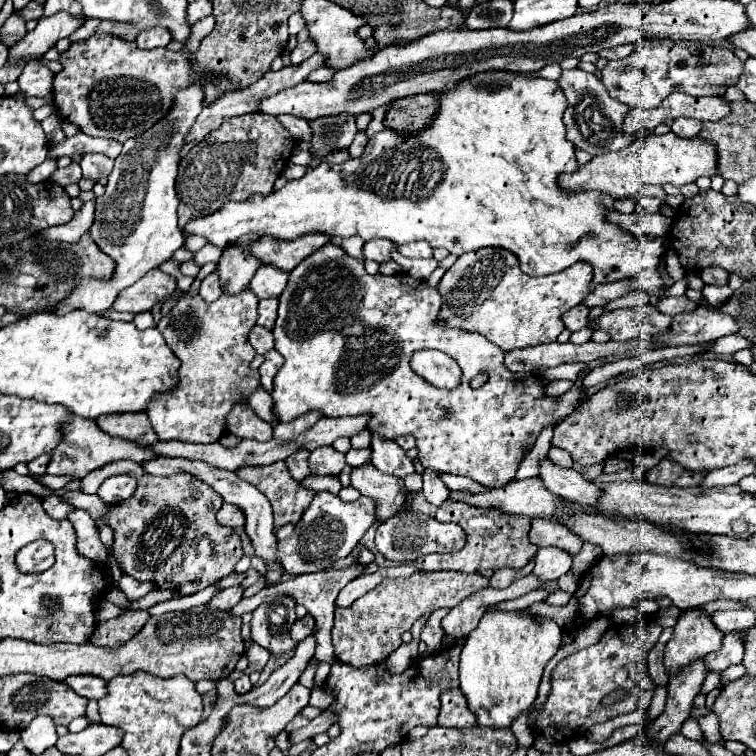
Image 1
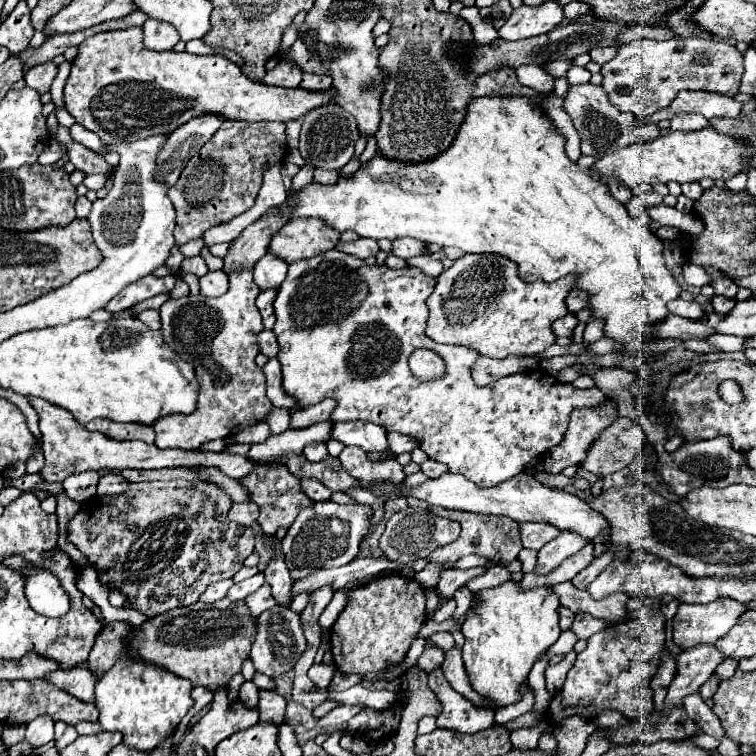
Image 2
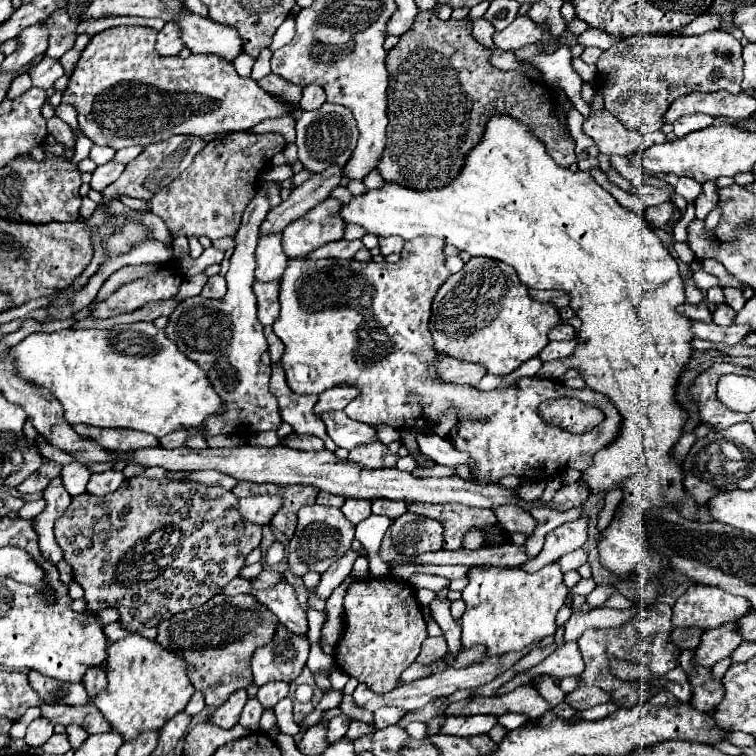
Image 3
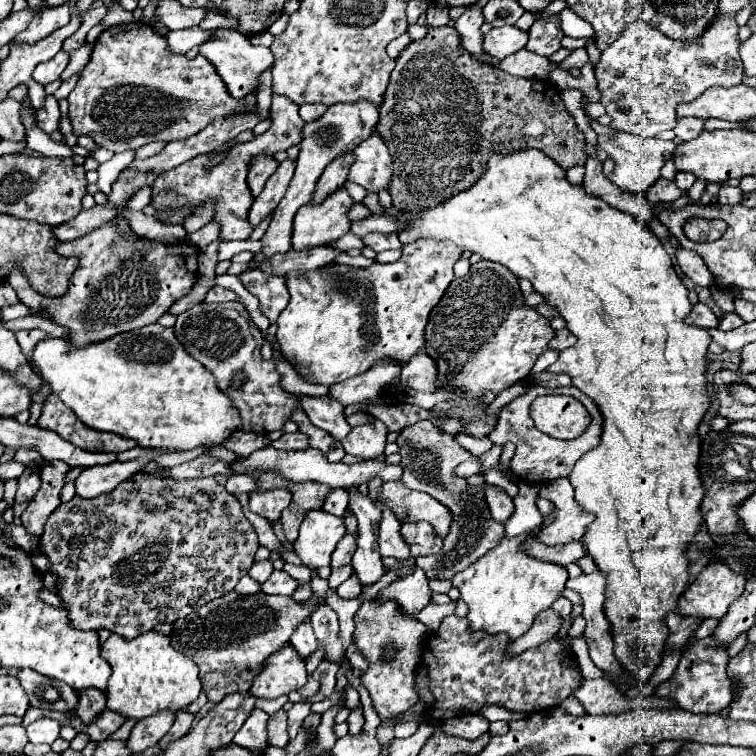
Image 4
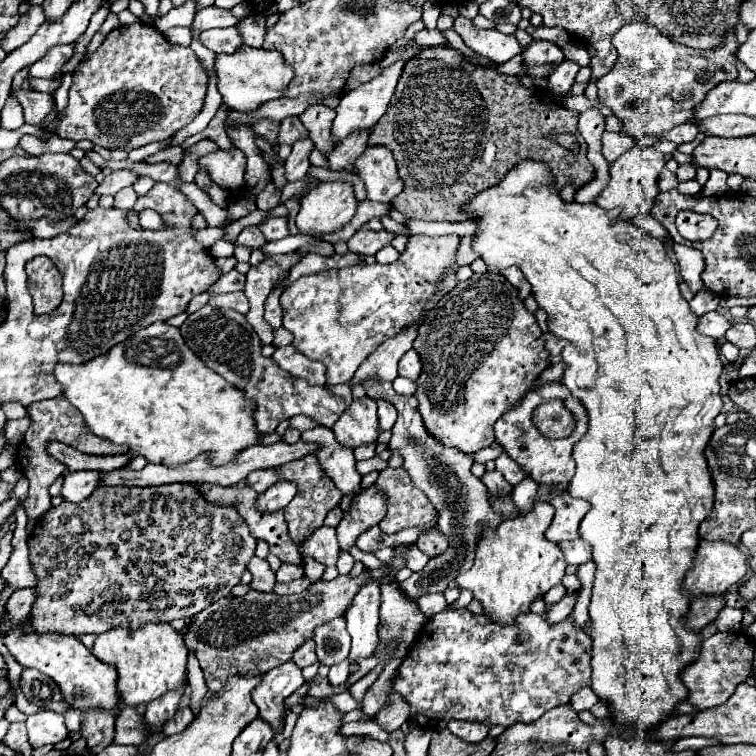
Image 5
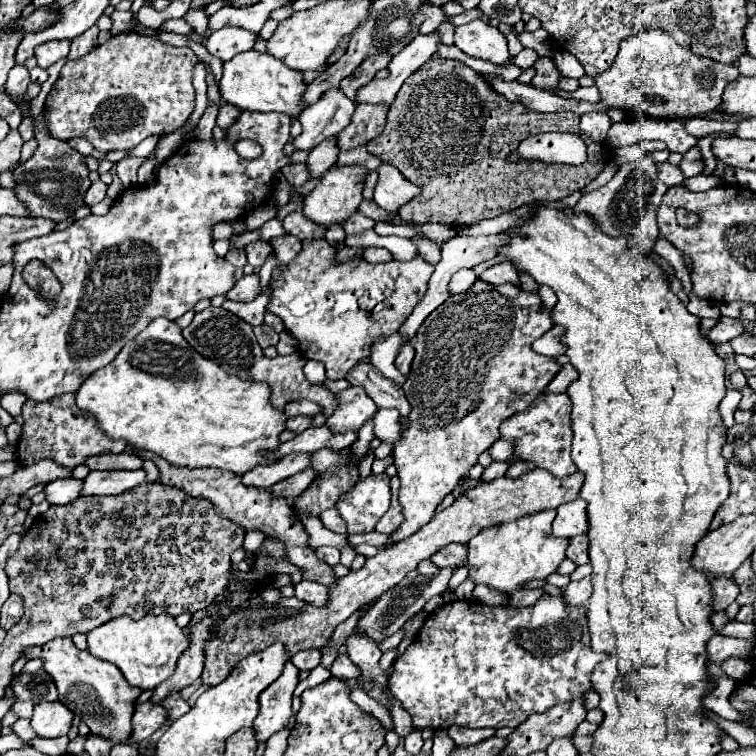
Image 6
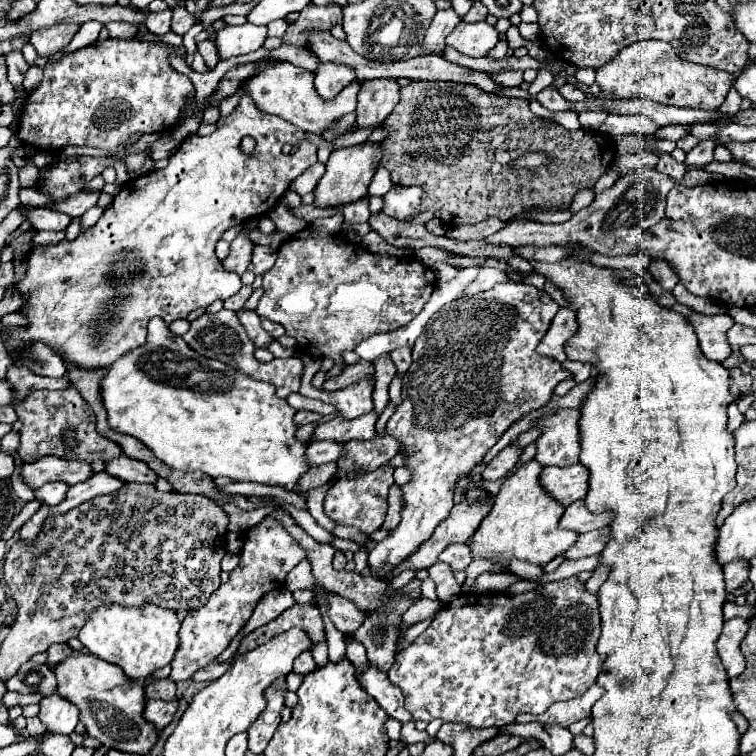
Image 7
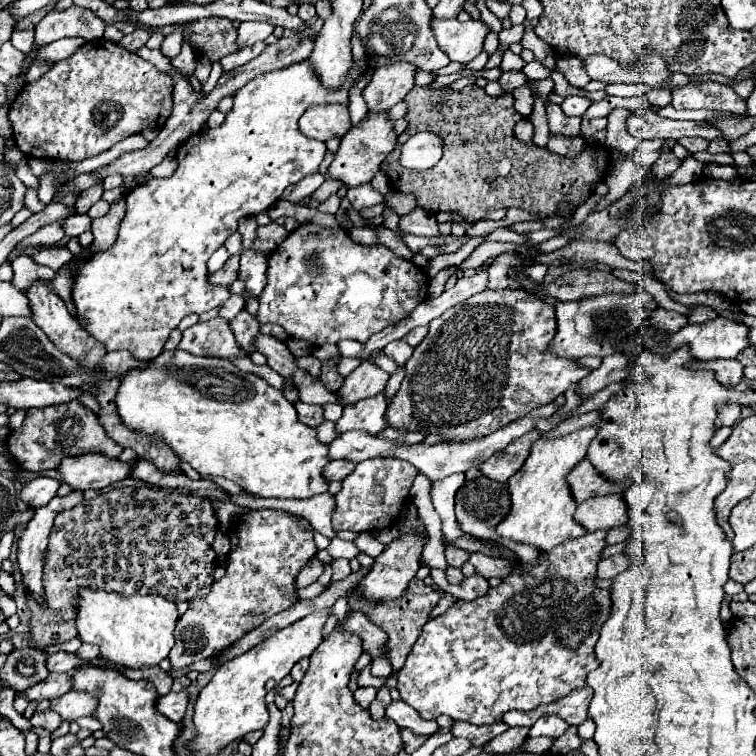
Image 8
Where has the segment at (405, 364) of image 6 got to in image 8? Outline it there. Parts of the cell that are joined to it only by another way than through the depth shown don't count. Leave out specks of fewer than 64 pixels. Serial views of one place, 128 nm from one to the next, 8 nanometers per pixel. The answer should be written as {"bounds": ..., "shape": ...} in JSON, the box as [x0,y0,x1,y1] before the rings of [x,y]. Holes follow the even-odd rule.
{"bounds":[382,340,414,366],"shape":[[[396,340],[396,342],[390,342],[382,352],[384,352],[386,356],[394,358],[398,366],[404,366],[404,364],[406,364],[406,360],[412,356],[412,350],[414,350],[414,348],[412,348],[412,346],[408,346],[406,342]]]}

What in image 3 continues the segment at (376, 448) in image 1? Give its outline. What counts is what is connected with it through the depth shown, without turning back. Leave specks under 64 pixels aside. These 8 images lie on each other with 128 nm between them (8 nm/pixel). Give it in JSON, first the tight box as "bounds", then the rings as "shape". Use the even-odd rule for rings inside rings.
{"bounds":[322,410,376,450],"shape":[[[342,410],[340,412],[324,412],[322,422],[326,424],[328,436],[346,450],[352,450],[358,444],[364,444],[368,440],[374,440],[376,430],[370,424],[360,424],[356,420],[350,420]]]}

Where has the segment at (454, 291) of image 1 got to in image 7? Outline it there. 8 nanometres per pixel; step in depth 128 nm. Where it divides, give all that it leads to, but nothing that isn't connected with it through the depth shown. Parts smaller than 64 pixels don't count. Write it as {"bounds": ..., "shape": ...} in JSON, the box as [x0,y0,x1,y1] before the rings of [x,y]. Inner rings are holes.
{"bounds":[368,282,572,580],"shape":[[[504,282],[496,284],[488,292],[450,302],[428,320],[424,332],[412,348],[414,362],[402,380],[402,404],[386,424],[386,432],[404,444],[402,452],[408,452],[406,466],[414,470],[414,478],[410,484],[402,486],[406,502],[402,522],[370,550],[368,566],[378,578],[392,580],[392,570],[412,556],[418,546],[432,536],[434,528],[448,518],[450,508],[454,506],[452,490],[456,480],[468,476],[468,472],[484,458],[488,448],[496,444],[500,434],[506,432],[506,428],[510,428],[520,416],[542,408],[552,398],[556,384],[572,378],[572,374],[564,370],[560,362],[536,352],[536,346],[550,328],[558,308],[560,306],[544,290],[522,282]]]}

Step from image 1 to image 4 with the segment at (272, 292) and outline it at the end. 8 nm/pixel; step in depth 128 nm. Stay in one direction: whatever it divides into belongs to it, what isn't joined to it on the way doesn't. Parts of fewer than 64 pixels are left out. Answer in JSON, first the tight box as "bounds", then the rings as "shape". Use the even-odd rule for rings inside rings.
{"bounds":[262,100,378,258],"shape":[[[358,100],[356,104],[332,104],[320,120],[304,126],[304,130],[302,130],[304,140],[300,142],[296,174],[288,186],[286,196],[282,198],[282,202],[278,204],[278,208],[272,216],[270,228],[262,236],[262,242],[264,242],[262,252],[266,254],[266,258],[270,258],[272,254],[278,254],[278,252],[284,254],[284,252],[288,252],[288,248],[292,248],[290,238],[292,238],[294,214],[298,212],[300,206],[304,206],[312,200],[312,192],[316,190],[316,182],[318,182],[320,174],[336,156],[352,152],[362,140],[366,140],[372,134],[376,122],[378,122],[378,104],[368,102],[368,100]]]}

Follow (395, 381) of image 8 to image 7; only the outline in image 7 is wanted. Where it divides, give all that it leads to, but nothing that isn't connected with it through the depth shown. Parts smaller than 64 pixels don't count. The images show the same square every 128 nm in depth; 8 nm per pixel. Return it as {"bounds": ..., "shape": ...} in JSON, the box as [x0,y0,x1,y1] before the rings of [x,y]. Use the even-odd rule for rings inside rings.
{"bounds":[376,400,394,436],"shape":[[[388,400],[388,404],[386,404],[386,408],[384,408],[384,412],[379,416],[376,422],[376,435],[383,436],[386,434],[386,423],[388,422],[389,418],[392,416],[392,412],[394,412],[394,404]]]}

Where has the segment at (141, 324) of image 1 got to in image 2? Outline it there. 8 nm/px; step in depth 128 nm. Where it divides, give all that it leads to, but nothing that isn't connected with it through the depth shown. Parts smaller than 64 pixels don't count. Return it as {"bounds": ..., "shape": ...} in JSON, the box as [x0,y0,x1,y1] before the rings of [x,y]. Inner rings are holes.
{"bounds":[138,310,160,330],"shape":[[[144,310],[144,312],[138,314],[138,318],[140,318],[144,324],[148,324],[148,328],[160,330],[160,314],[158,314],[158,310]]]}

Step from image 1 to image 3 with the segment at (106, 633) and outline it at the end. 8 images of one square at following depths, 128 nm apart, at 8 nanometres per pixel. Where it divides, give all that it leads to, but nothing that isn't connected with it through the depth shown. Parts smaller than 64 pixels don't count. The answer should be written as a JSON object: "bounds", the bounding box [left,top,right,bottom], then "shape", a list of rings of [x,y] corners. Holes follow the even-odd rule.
{"bounds":[84,668,108,702],"shape":[[[90,668],[84,676],[84,686],[86,686],[86,692],[88,692],[88,698],[90,702],[96,698],[96,694],[100,694],[104,688],[106,688],[108,680],[106,680],[106,672],[102,668]]]}

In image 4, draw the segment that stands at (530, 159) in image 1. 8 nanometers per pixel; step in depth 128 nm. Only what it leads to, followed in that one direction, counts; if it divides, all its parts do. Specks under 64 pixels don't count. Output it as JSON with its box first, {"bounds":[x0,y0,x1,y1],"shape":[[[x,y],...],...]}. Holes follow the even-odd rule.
{"bounds":[398,150,712,688],"shape":[[[536,150],[516,152],[514,156],[496,154],[488,162],[486,174],[470,190],[464,190],[464,192],[456,194],[452,200],[446,200],[444,204],[440,204],[436,208],[430,208],[428,212],[408,214],[408,216],[410,216],[410,220],[408,220],[406,230],[401,230],[398,233],[402,244],[409,244],[412,240],[418,240],[420,236],[422,238],[436,238],[436,240],[452,240],[462,250],[470,250],[474,254],[480,254],[484,260],[498,262],[498,264],[506,266],[518,278],[530,280],[534,290],[544,296],[544,302],[550,304],[552,308],[556,308],[558,314],[566,320],[566,330],[570,330],[572,334],[578,336],[578,344],[574,344],[572,348],[562,350],[558,360],[548,370],[568,374],[572,378],[572,386],[576,386],[578,390],[582,390],[586,396],[590,396],[596,402],[596,406],[598,406],[598,410],[600,410],[600,414],[604,418],[604,428],[602,428],[602,434],[600,434],[600,444],[596,448],[588,450],[574,464],[574,470],[570,472],[568,480],[574,486],[576,502],[580,502],[584,506],[584,510],[590,510],[590,512],[596,514],[594,522],[588,524],[586,534],[582,536],[582,540],[586,544],[588,554],[594,558],[596,566],[600,568],[600,572],[606,574],[604,614],[610,620],[610,628],[612,628],[614,656],[616,656],[620,668],[624,670],[624,676],[618,680],[618,684],[626,684],[630,688],[646,684],[652,678],[658,664],[662,662],[662,656],[664,656],[664,650],[666,650],[666,638],[668,638],[668,628],[664,624],[664,618],[666,618],[668,612],[676,610],[676,602],[678,602],[680,594],[684,592],[684,588],[688,584],[688,566],[690,566],[688,546],[694,542],[694,536],[696,536],[696,532],[700,530],[700,526],[704,522],[704,516],[700,512],[700,504],[702,504],[702,498],[706,494],[706,488],[704,488],[704,484],[700,480],[700,472],[698,472],[698,458],[700,458],[698,426],[700,426],[706,410],[710,408],[710,394],[706,390],[706,370],[708,370],[708,346],[710,346],[712,338],[710,338],[708,330],[688,326],[684,322],[688,312],[692,310],[686,286],[682,284],[682,280],[674,272],[672,260],[670,260],[668,252],[664,250],[662,242],[654,236],[654,232],[648,226],[640,224],[634,216],[628,216],[628,214],[616,210],[616,208],[610,208],[608,204],[604,204],[604,200],[596,200],[596,198],[588,196],[584,192],[584,186],[572,186],[566,180],[566,170],[552,164],[552,158],[548,158],[548,156],[544,156],[542,152],[536,152]]]}

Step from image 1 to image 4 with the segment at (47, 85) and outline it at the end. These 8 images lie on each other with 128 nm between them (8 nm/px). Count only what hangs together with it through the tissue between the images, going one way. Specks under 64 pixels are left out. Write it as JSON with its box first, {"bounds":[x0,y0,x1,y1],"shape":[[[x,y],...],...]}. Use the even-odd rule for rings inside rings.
{"bounds":[32,50,70,84],"shape":[[[60,50],[52,60],[44,62],[44,64],[38,64],[36,70],[32,72],[32,78],[38,82],[38,84],[50,84],[54,80],[60,78],[60,74],[64,72],[64,68],[68,66],[68,60],[70,60],[70,54],[66,50]]]}

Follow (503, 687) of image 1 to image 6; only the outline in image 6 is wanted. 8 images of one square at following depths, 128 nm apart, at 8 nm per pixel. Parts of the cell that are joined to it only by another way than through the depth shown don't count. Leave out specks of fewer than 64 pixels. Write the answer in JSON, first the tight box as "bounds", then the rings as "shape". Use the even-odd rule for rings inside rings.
{"bounds":[468,510,568,594],"shape":[[[540,510],[526,514],[506,524],[492,528],[482,528],[468,542],[468,570],[476,584],[486,584],[500,592],[512,594],[522,588],[528,580],[544,580],[548,574],[556,572],[558,564],[566,558],[568,540],[552,536],[552,520],[556,510]]]}

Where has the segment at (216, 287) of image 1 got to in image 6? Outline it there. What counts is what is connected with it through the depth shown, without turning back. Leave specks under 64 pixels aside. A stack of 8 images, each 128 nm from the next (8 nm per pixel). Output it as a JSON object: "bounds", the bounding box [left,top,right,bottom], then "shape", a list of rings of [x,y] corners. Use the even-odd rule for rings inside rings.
{"bounds":[222,234,302,326],"shape":[[[284,234],[284,236],[278,236],[278,238],[272,238],[270,240],[270,246],[274,248],[276,256],[280,262],[286,262],[290,260],[292,256],[296,256],[296,252],[302,248],[300,240],[296,236],[290,236],[290,234]],[[268,290],[264,294],[260,294],[256,302],[230,302],[230,300],[226,300],[222,304],[222,308],[226,308],[228,312],[240,316],[250,326],[260,326],[260,324],[264,324],[266,304],[268,304]]]}

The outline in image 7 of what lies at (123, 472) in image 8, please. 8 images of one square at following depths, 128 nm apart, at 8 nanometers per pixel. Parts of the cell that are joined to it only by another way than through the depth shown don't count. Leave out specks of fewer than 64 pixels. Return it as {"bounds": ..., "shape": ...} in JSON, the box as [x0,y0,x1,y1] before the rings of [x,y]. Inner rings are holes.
{"bounds":[22,456,94,490],"shape":[[[44,456],[44,460],[38,460],[36,464],[24,464],[22,478],[26,484],[30,484],[34,490],[48,482],[64,482],[68,486],[86,482],[92,478],[94,470],[88,462],[68,462],[56,456]]]}

